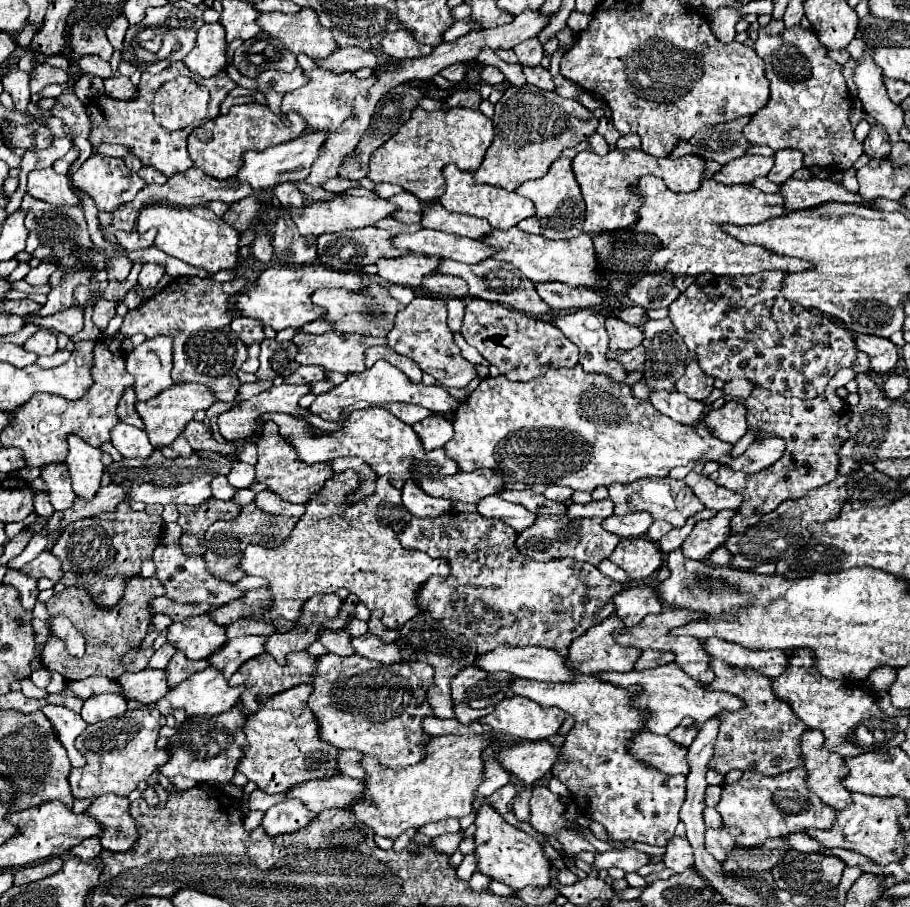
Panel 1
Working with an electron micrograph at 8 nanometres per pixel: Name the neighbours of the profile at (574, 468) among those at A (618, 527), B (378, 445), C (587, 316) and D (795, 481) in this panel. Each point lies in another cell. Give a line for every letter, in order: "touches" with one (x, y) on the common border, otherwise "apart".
A: apart
B: touches (450, 458)
C: touches (601, 372)
D: touches (763, 468)

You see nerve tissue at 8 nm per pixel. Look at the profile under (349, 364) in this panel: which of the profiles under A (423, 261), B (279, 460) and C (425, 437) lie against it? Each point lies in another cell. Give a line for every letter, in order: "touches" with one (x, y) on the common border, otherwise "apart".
A: apart
B: apart
C: apart

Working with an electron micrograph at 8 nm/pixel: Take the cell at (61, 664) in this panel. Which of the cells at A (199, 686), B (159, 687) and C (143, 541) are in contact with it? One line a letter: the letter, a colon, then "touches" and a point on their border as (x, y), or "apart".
A: apart
B: touches (130, 671)
C: touches (90, 597)

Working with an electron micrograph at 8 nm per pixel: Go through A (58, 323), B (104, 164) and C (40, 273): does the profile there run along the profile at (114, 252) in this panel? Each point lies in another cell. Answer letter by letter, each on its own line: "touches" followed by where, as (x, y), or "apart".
A: apart
B: touches (88, 194)
C: apart

